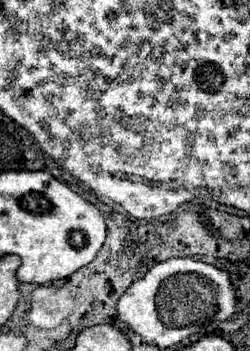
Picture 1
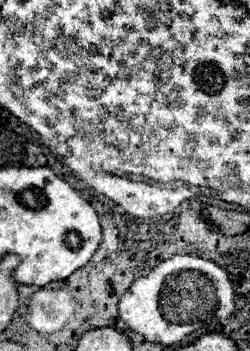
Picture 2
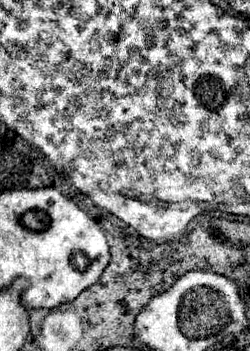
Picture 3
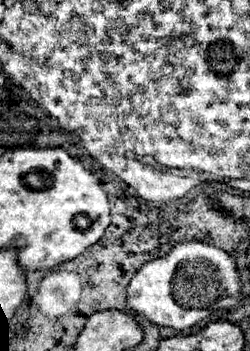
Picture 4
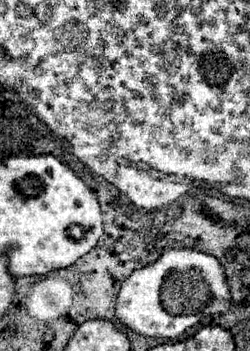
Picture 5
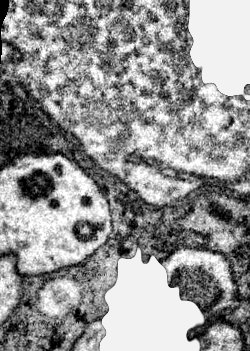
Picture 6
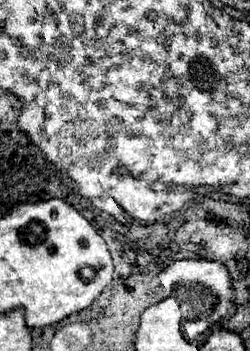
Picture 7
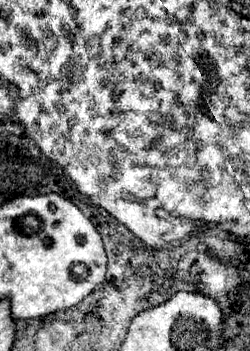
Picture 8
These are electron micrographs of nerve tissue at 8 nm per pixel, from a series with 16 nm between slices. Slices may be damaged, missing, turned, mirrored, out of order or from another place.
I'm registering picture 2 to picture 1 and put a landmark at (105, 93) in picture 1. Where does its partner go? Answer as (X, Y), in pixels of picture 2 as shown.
(106, 92)

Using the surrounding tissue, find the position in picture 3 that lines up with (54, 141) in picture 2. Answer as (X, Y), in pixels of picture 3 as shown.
(59, 161)

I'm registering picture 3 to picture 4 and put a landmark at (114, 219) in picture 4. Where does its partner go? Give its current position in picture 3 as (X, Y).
(115, 258)

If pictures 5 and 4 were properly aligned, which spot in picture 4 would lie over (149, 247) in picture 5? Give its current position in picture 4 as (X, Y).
(160, 240)

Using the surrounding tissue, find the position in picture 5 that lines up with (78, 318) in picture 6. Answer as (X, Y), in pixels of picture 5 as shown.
(69, 320)

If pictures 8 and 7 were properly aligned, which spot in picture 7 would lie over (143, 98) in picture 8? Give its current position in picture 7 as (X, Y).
(132, 70)

